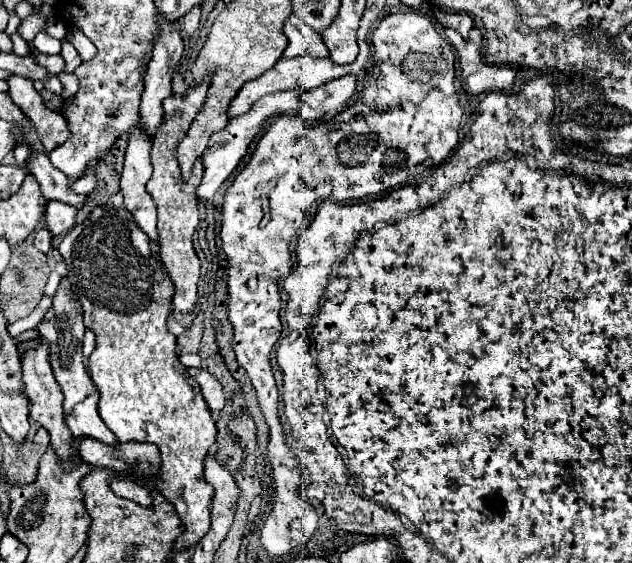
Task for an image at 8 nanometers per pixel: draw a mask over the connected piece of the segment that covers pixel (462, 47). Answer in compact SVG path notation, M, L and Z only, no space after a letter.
M479 28L469 32L469 40L463 40L457 30L445 30L449 44L459 54L461 62L461 86L467 94L481 94L491 90L511 90L515 86L517 70L489 66L481 60L481 44L483 36Z

